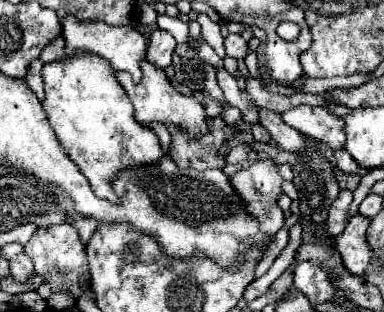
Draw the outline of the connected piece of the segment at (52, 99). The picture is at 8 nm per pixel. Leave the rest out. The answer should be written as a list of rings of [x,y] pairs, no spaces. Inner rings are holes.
[[[77,52],[73,58],[43,66],[45,102],[43,110],[57,140],[67,156],[79,166],[91,184],[91,190],[113,204],[119,202],[111,184],[117,172],[129,166],[149,166],[163,156],[157,134],[149,126],[141,126],[133,118],[133,104],[125,90],[115,80],[115,70],[109,62]]]

